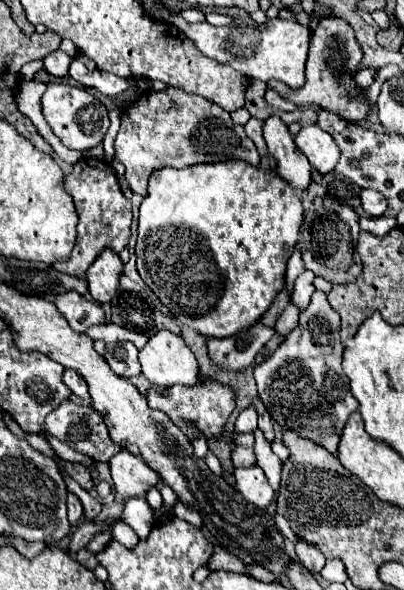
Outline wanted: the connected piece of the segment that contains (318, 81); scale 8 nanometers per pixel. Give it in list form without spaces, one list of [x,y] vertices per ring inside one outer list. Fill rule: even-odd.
[[[327,16],[313,30],[309,60],[307,60],[305,88],[293,90],[293,88],[287,88],[285,84],[279,84],[277,80],[269,80],[267,88],[275,90],[279,96],[283,96],[285,100],[289,100],[293,104],[319,104],[321,108],[333,110],[341,118],[347,118],[347,122],[363,120],[369,114],[369,106],[361,98],[355,98],[361,92],[361,88],[357,88],[351,82],[355,68],[341,68],[341,58],[347,60],[347,66],[349,66],[349,48],[351,46],[353,46],[353,28],[349,26],[349,22],[339,16]]]

